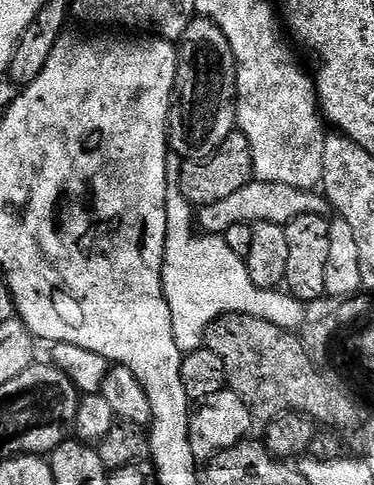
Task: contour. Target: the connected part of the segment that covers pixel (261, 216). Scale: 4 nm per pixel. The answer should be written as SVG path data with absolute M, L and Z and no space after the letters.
M254 179L249 184L239 187L239 191L227 195L227 199L219 199L219 203L200 206L195 221L202 233L224 235L227 227L235 227L235 223L275 223L286 226L291 219L299 219L299 215L329 217L330 213L330 203L320 192L287 187L287 183L267 183Z

